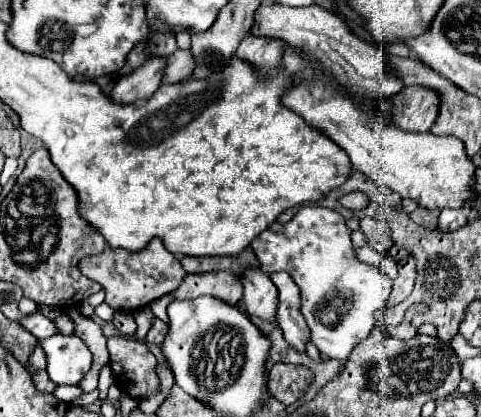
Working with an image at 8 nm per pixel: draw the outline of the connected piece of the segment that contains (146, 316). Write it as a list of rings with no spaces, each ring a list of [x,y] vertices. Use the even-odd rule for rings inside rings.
[[[146,306],[134,313],[137,324],[135,338],[132,336],[110,336],[108,338],[108,352],[110,352],[110,368],[114,372],[116,386],[128,394],[134,400],[144,400],[160,392],[160,380],[154,372],[156,368],[156,356],[148,350],[144,339],[152,326],[154,315],[149,306]],[[138,339],[138,340],[136,340]]]

